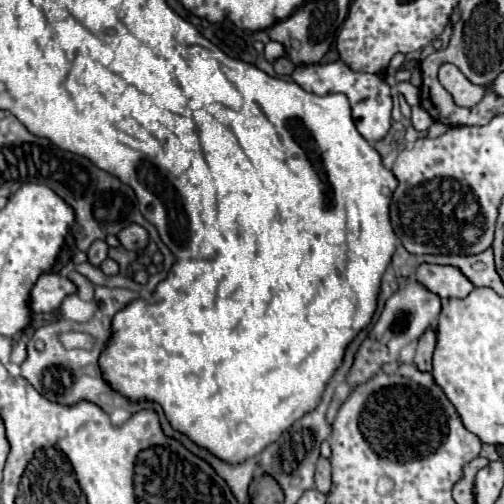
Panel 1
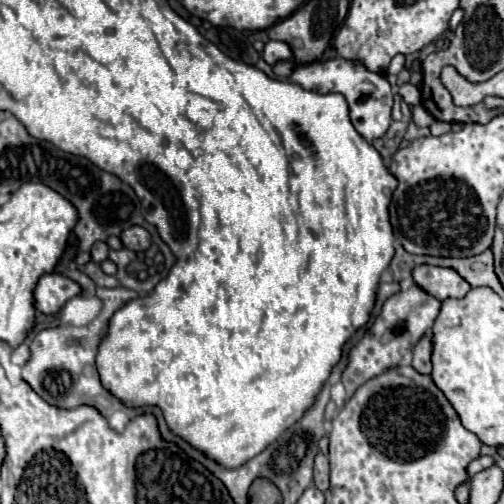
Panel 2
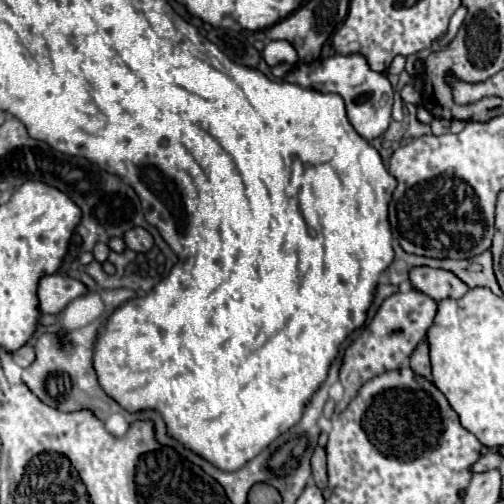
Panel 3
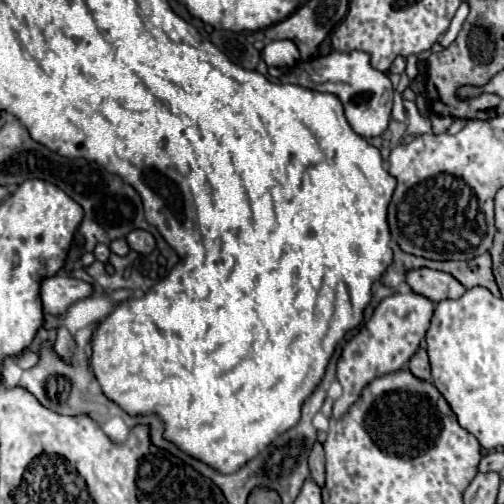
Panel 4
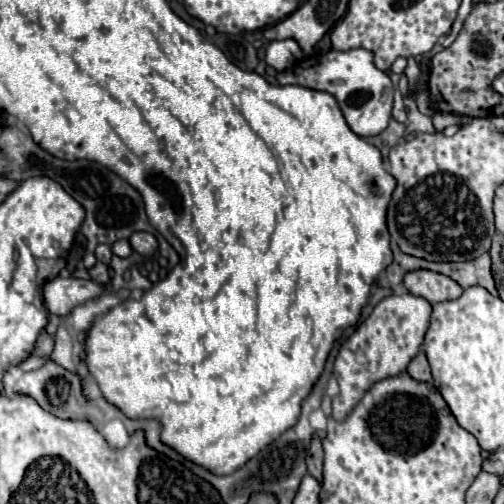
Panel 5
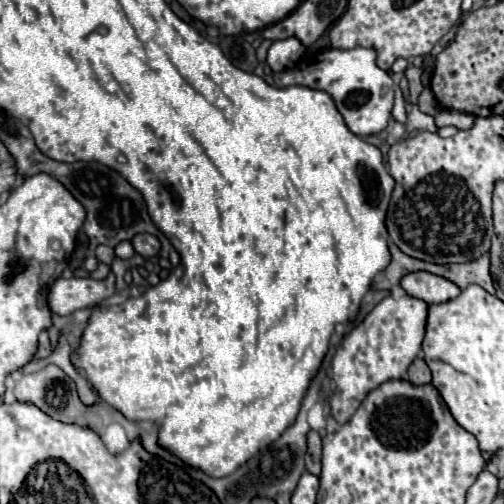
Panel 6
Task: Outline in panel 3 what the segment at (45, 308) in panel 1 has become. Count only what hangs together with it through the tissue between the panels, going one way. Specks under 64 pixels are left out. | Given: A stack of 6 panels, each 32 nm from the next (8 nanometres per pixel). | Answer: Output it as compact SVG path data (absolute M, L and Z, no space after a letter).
M62 274L44 276L38 286L40 310L44 314L60 314L72 300L84 294L88 294L88 288L80 280Z

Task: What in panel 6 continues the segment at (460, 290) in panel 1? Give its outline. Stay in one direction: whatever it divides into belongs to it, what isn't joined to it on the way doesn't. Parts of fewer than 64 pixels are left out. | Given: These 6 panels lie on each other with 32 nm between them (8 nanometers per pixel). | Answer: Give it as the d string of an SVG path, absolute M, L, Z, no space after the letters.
M412 272L400 280L404 292L412 298L420 298L426 304L440 304L452 300L460 294L458 286L442 276L434 276L430 272Z

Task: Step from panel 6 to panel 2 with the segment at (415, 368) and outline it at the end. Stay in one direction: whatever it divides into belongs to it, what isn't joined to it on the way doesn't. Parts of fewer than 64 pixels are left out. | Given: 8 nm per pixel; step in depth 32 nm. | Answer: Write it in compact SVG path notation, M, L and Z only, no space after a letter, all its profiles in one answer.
M426 334L414 348L414 358L412 358L412 368L420 374L430 376L432 364L430 364L430 350L432 350L432 342L430 342L430 334Z

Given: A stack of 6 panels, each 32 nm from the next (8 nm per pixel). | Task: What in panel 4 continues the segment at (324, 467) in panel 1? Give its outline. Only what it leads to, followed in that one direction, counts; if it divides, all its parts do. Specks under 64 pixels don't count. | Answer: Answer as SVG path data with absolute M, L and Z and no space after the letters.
M318 440L312 446L312 452L308 456L308 468L310 468L310 476L314 478L314 482L318 486L324 486L324 450Z

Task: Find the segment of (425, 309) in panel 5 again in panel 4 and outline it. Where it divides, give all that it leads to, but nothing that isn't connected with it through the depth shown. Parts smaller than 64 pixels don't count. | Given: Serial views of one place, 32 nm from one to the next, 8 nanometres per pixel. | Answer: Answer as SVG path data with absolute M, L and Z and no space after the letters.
M414 292L392 294L376 306L372 318L362 324L358 334L342 346L342 354L336 364L336 378L342 384L342 396L334 400L334 418L344 416L344 412L348 412L348 408L362 396L362 390L372 380L398 372L416 354L416 348L420 348L430 326L432 312L434 304Z

